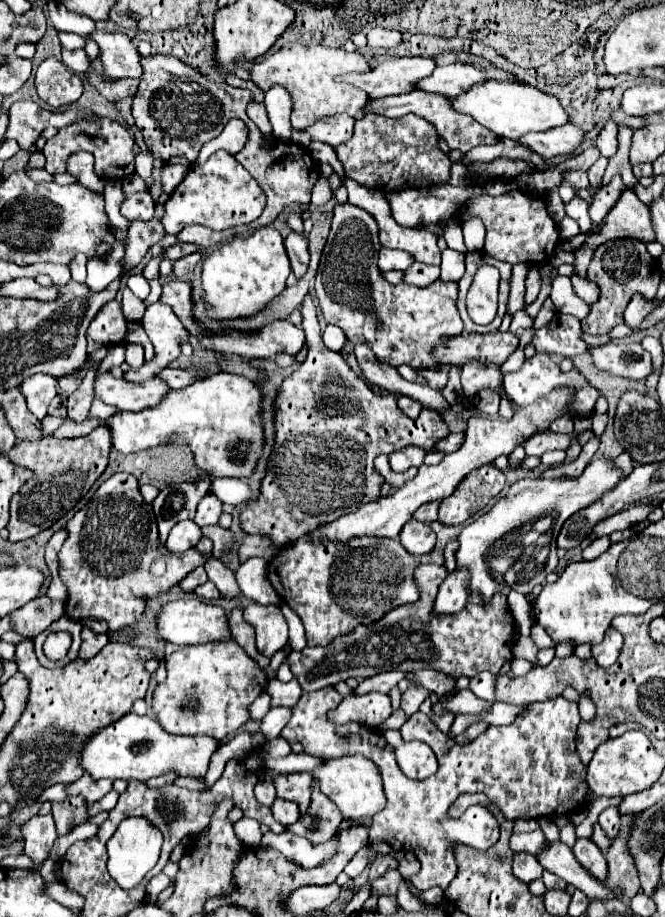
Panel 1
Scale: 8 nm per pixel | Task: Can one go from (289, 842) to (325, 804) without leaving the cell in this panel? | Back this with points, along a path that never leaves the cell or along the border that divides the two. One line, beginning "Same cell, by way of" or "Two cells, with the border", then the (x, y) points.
Two cells, with the border (287, 828), (297, 835), (306, 837), (315, 845), (326, 843), (331, 837), (337, 835)

